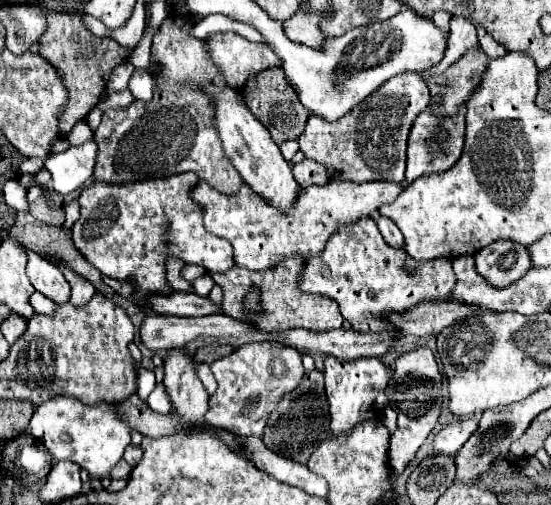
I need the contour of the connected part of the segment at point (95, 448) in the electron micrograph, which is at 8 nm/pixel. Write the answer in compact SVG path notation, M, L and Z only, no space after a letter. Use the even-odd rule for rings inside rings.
M57 395L41 403L41 407L35 407L29 431L47 447L54 459L75 461L94 477L109 477L111 469L123 457L125 447L131 445L131 427L117 413L115 403L101 401L87 405L69 395Z

